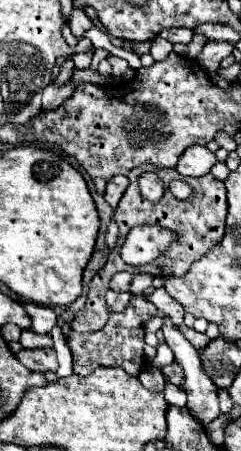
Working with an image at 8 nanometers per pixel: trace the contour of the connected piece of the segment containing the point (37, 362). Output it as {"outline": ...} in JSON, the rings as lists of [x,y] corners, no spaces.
{"outline":[[[22,349],[16,357],[30,371],[46,373],[46,371],[56,371],[58,369],[54,349]]]}

